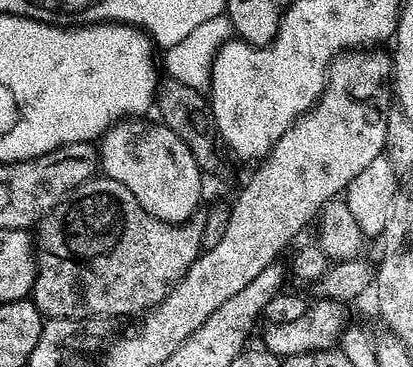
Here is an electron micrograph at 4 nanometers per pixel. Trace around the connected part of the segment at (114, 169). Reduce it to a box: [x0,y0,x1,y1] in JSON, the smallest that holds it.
[100,119,204,225]

